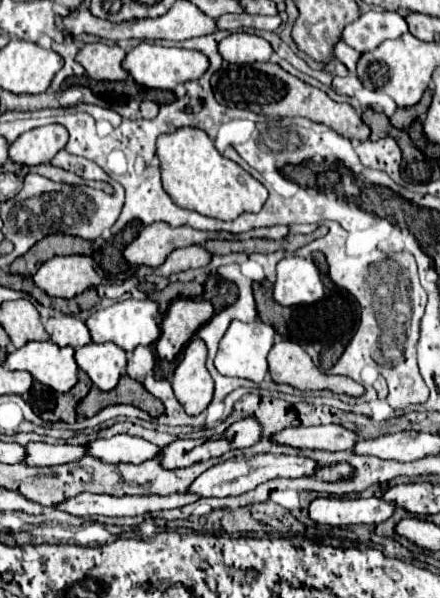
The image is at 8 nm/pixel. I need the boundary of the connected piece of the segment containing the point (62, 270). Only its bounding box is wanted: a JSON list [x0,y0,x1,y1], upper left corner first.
[33,254,105,298]

